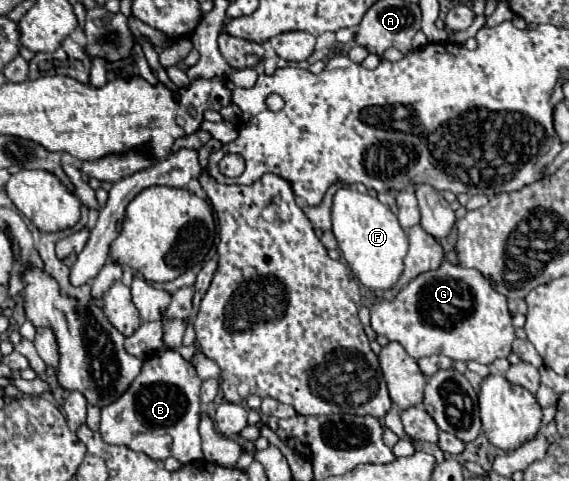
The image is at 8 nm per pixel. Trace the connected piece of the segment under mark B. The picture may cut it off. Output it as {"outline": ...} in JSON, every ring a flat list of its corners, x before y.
{"outline":[[157,350,145,358,141,374,129,392,101,410,101,436,107,444,123,444,135,452,145,452,155,460,169,456,181,464,203,460,201,436,197,430,201,402,201,380,195,368,173,350]]}

